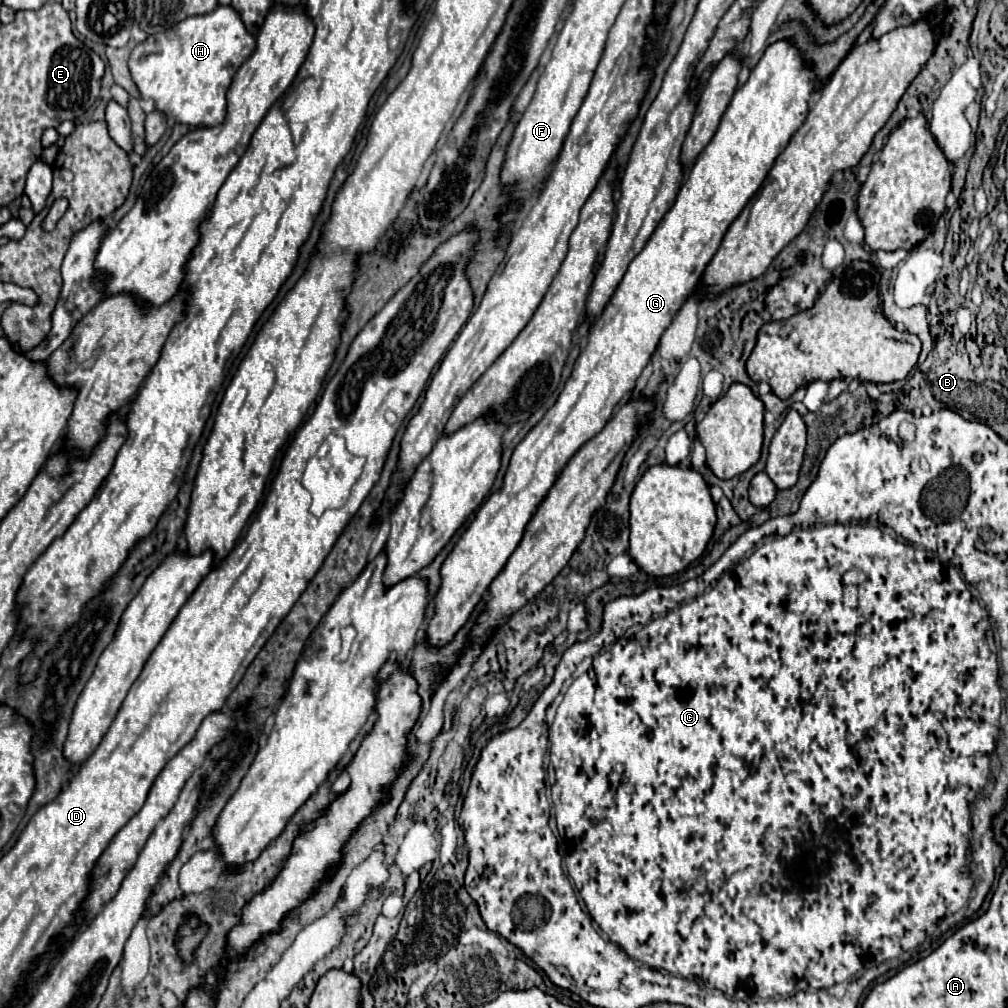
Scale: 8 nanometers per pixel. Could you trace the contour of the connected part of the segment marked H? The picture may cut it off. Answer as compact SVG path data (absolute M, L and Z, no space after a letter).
M218 6L214 12L192 16L166 32L148 36L144 42L136 44L130 54L128 68L134 84L140 90L142 100L154 100L156 110L162 112L166 118L186 124L186 126L218 126L226 116L226 92L236 70L242 62L254 52L256 40L250 36L232 6Z

